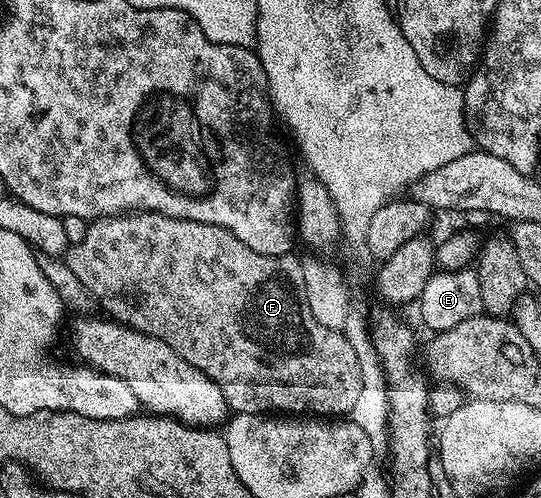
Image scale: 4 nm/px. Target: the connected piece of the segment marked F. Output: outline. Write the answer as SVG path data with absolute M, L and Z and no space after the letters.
M142 211L139 213L125 213L123 215L105 215L99 219L91 220L86 229L86 237L82 241L71 244L66 252L66 262L73 270L74 276L82 283L93 300L98 304L105 316L111 317L117 323L123 323L126 327L133 327L136 331L141 331L147 335L158 337L178 353L194 369L206 373L206 377L213 380L217 387L223 389L222 395L236 413L246 415L261 414L260 402L280 403L284 395L280 392L280 387L289 387L292 392L288 395L289 412L296 413L299 407L305 407L305 412L315 413L320 417L348 417L361 406L360 394L364 391L364 375L360 372L360 359L356 356L356 351L352 348L352 343L347 339L347 334L331 331L318 321L310 313L310 305L304 296L304 277L306 268L295 259L295 254L287 255L263 255L254 253L238 237L234 237L226 229L206 225L198 221L186 221L185 219L171 219L169 215L159 215L156 211Z

